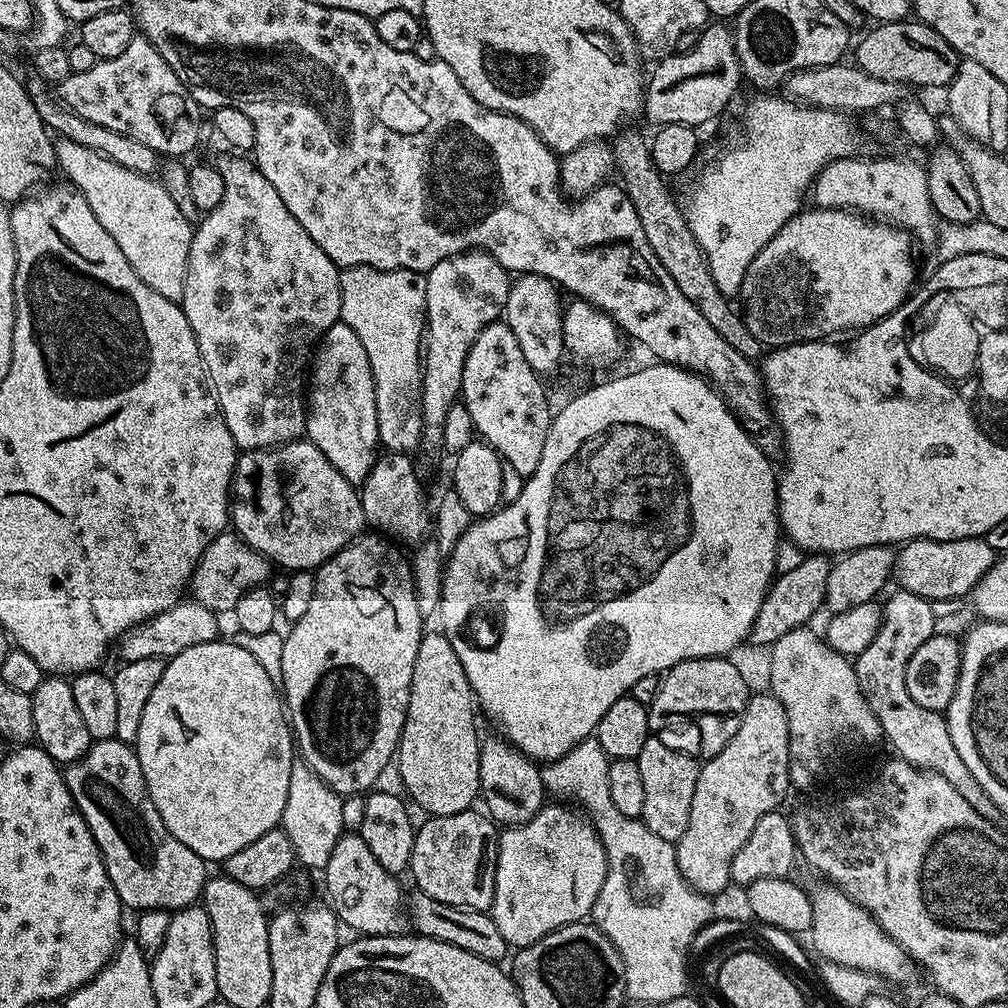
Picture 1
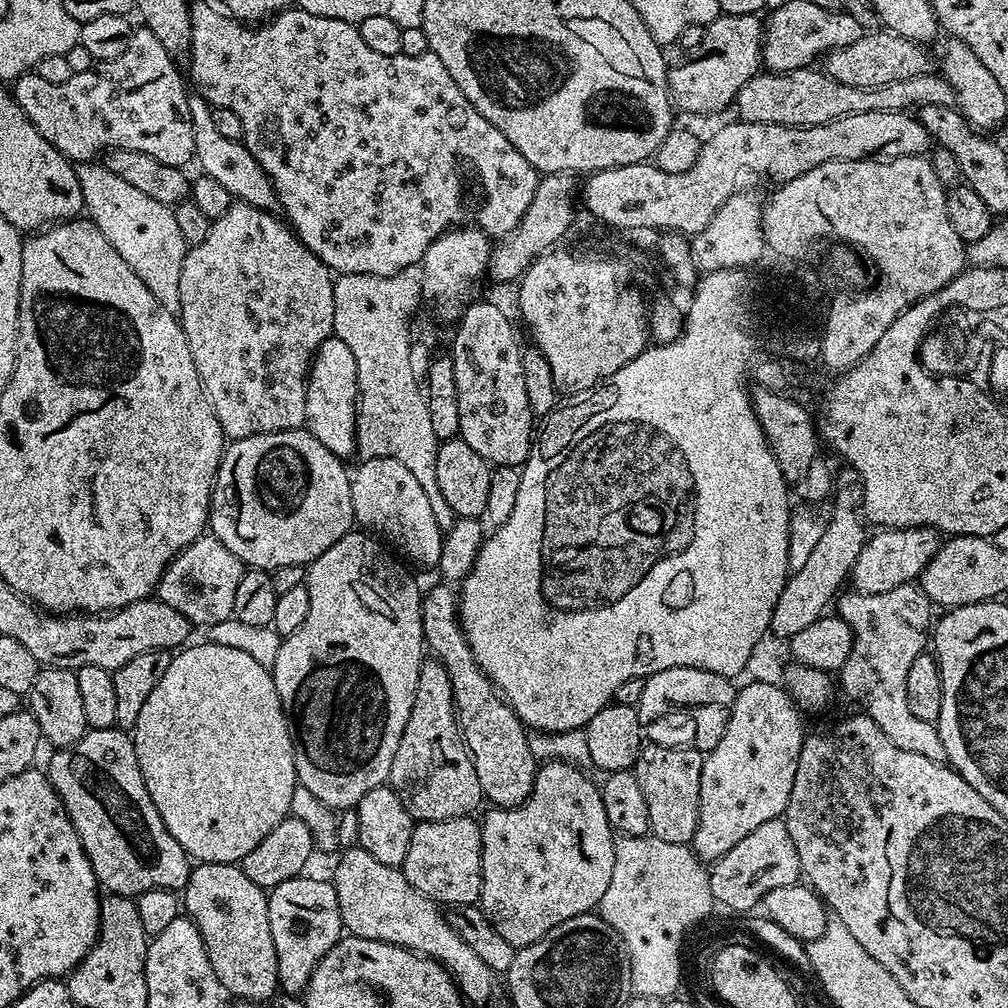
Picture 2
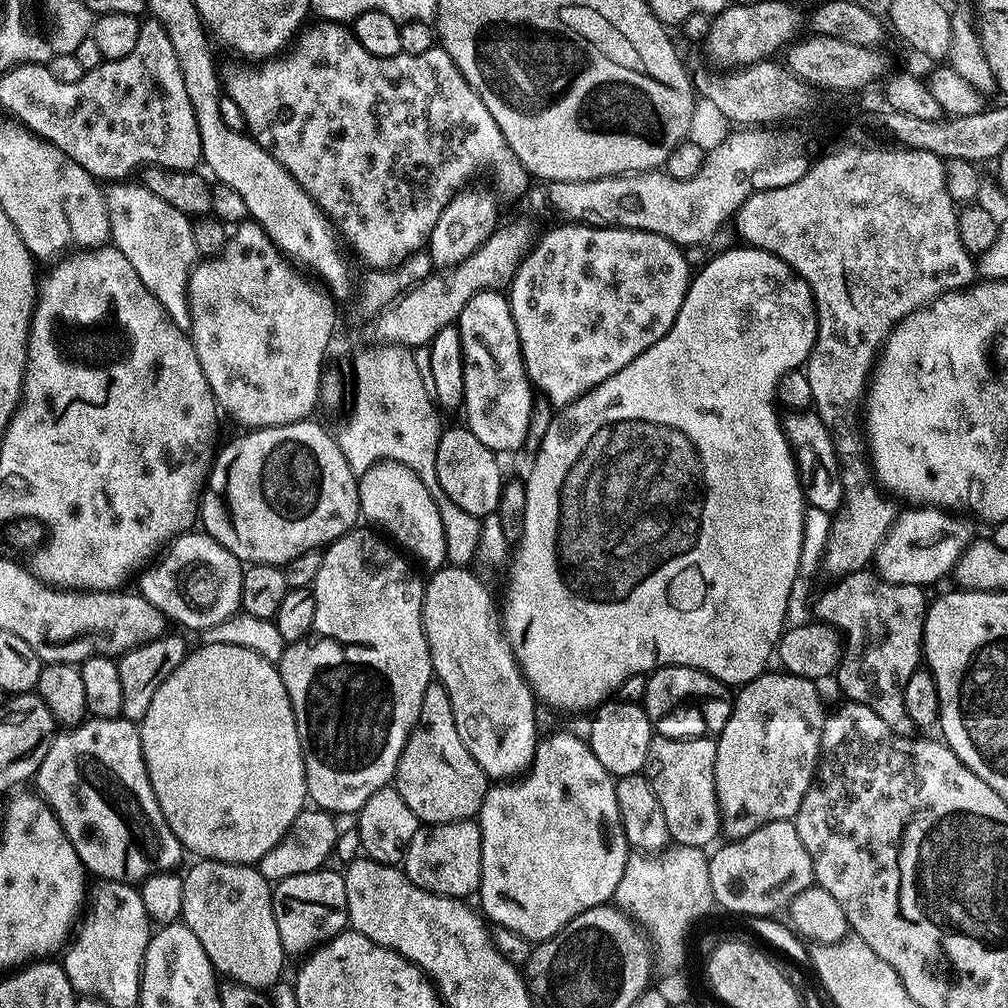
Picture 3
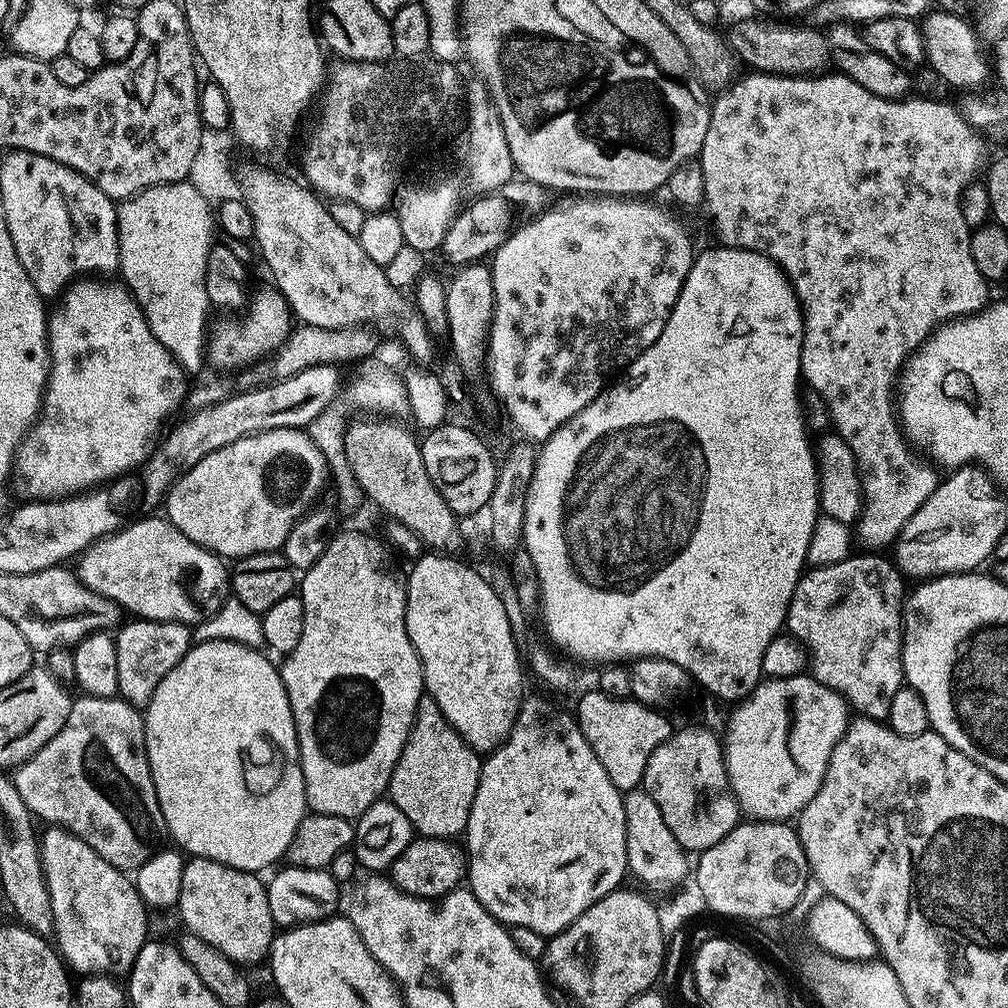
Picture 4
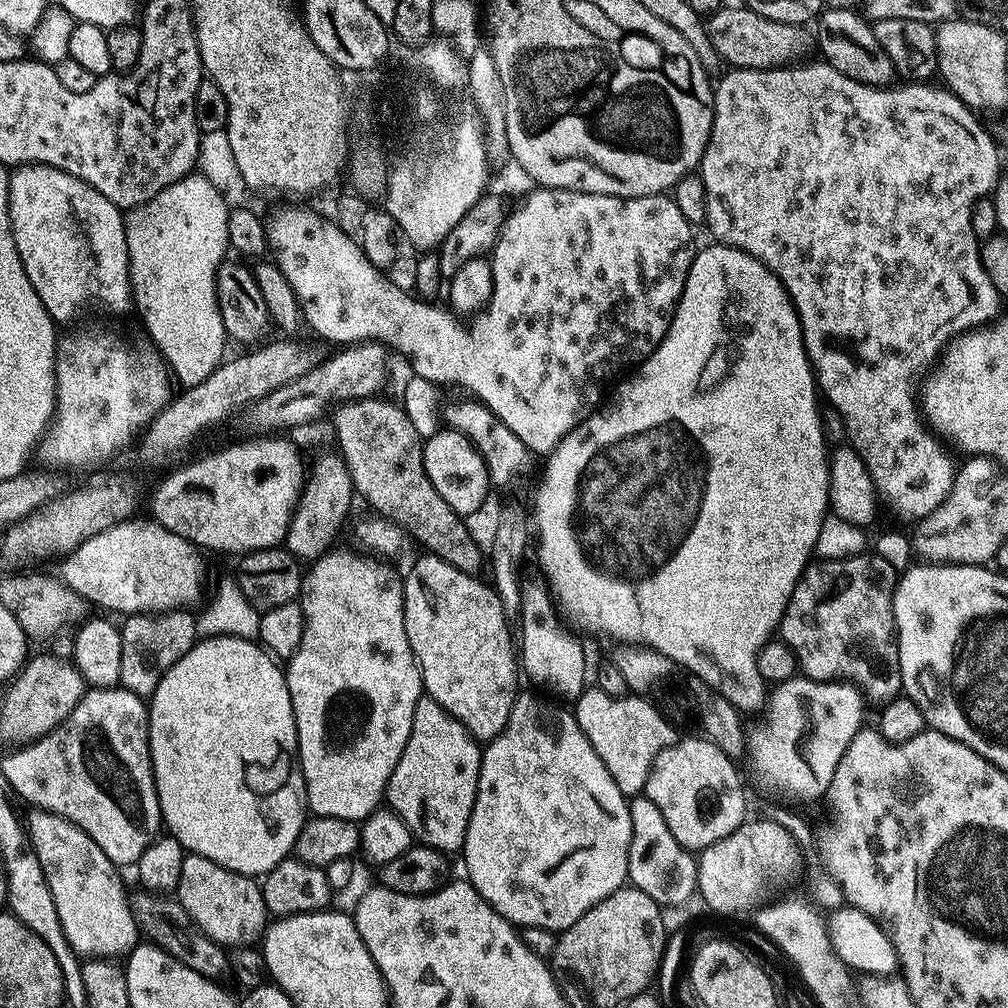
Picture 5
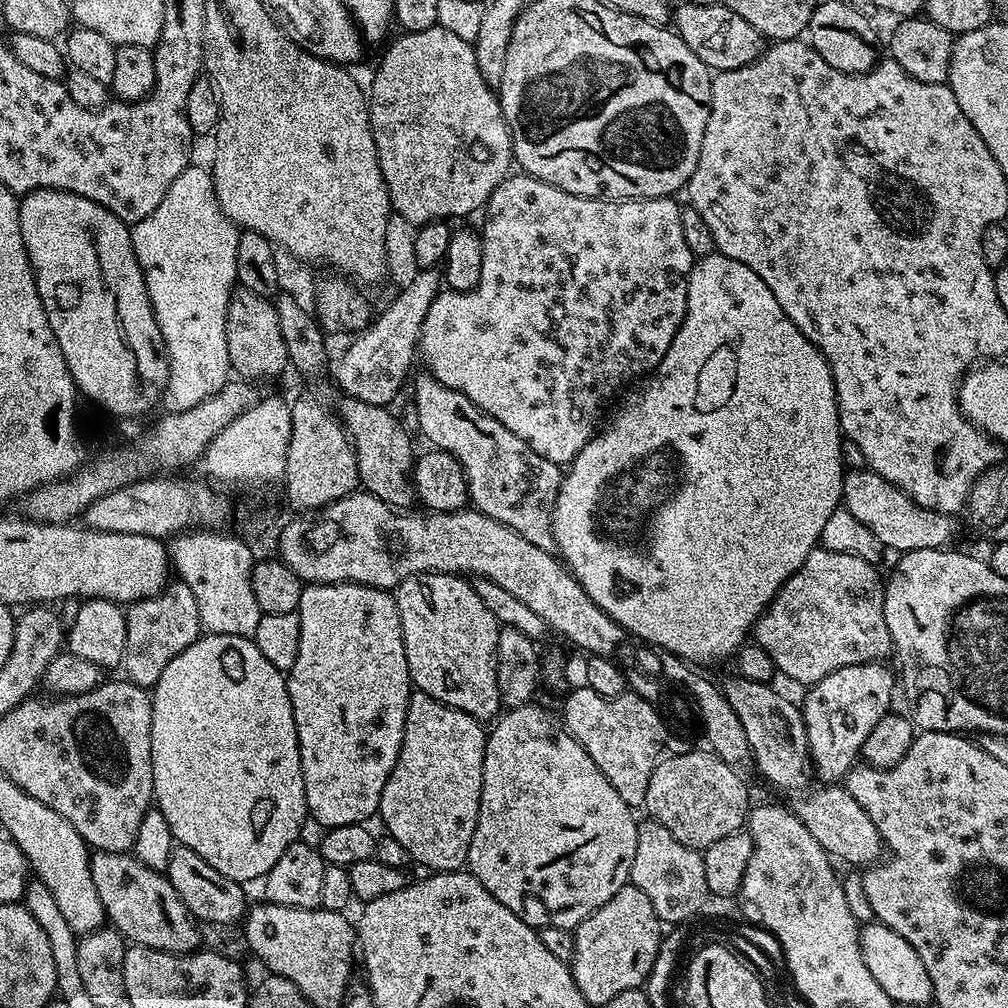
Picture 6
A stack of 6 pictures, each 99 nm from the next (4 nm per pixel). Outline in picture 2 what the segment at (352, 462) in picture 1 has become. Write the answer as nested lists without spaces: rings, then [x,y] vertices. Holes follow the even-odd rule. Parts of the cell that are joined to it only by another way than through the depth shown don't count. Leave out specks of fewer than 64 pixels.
[[[335,334],[330,335],[317,346],[308,369],[304,422],[308,432],[335,456],[348,458],[356,451],[356,404],[359,401],[358,362],[354,362],[354,354],[346,342]]]

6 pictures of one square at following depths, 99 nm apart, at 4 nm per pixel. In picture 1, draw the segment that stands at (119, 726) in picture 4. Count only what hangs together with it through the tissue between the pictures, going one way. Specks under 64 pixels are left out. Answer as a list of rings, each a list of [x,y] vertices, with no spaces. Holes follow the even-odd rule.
[[[115,738],[97,740],[84,757],[67,765],[63,774],[125,909],[136,908],[141,913],[163,908],[174,913],[193,907],[203,897],[204,885],[210,879],[209,865],[166,830],[166,822],[146,790],[133,745]]]

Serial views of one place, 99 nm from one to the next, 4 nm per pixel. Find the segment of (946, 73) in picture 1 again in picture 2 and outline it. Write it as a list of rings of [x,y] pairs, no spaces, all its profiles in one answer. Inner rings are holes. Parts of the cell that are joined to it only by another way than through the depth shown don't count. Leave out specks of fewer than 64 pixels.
[[[887,30],[879,31],[869,31],[862,38],[858,38],[858,42],[850,42],[850,46],[835,48],[834,51],[827,53],[822,64],[823,71],[838,82],[863,88],[877,88],[883,84],[914,78],[933,71],[932,56],[927,52],[929,49],[925,45]]]

